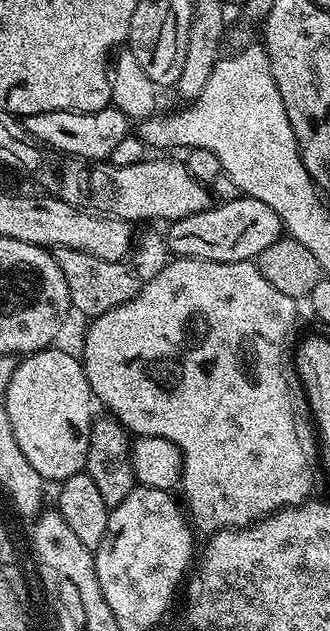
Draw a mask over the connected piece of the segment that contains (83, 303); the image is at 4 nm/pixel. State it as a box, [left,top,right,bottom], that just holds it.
[53,233,169,319]

